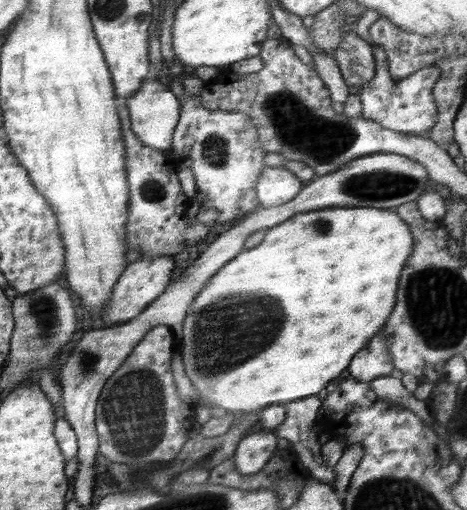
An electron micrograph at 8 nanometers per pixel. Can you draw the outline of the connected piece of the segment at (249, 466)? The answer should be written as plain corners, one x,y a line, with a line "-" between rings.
264,431
246,435
234,452
234,461
243,475
259,473
277,451
278,435

